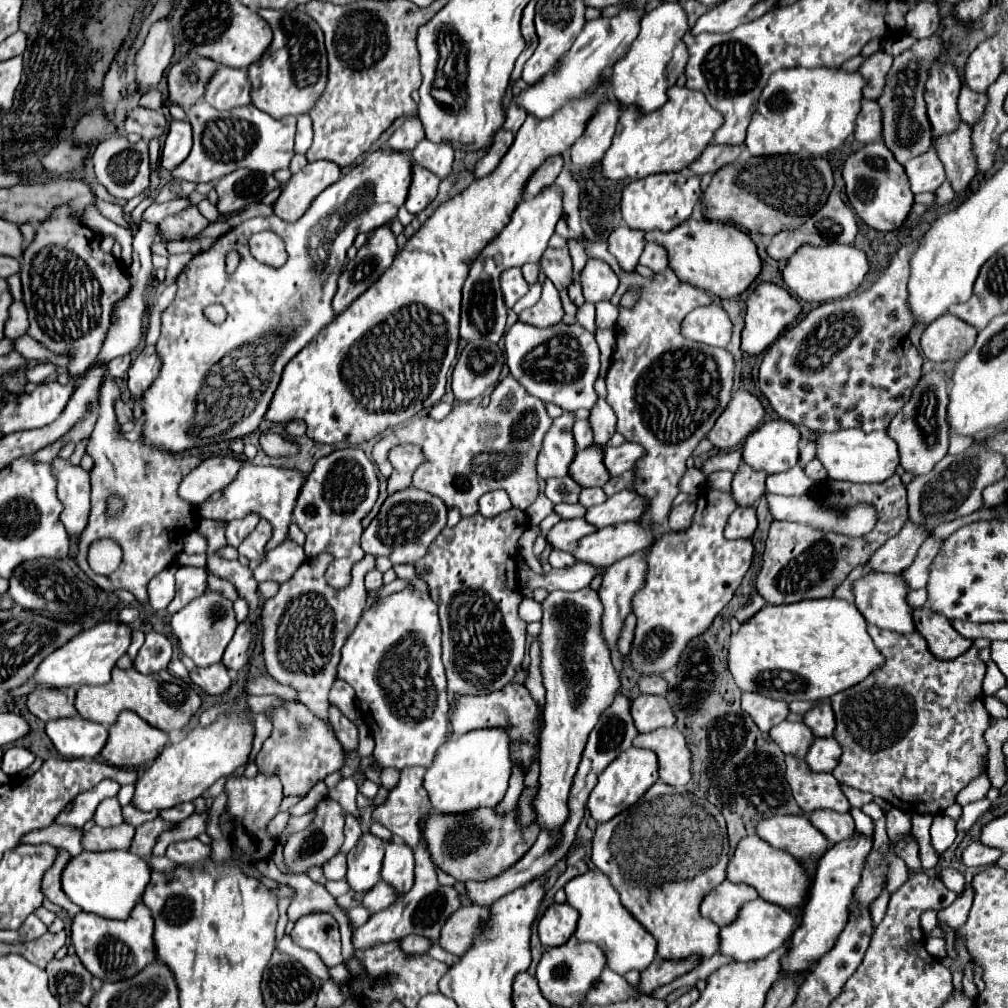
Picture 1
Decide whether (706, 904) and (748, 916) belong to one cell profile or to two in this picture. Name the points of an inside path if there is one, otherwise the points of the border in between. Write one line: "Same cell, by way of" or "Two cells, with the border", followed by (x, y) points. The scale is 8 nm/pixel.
Two cells, with the border (720, 928), (732, 923), (736, 919), (740, 908), (746, 902), (758, 898)

